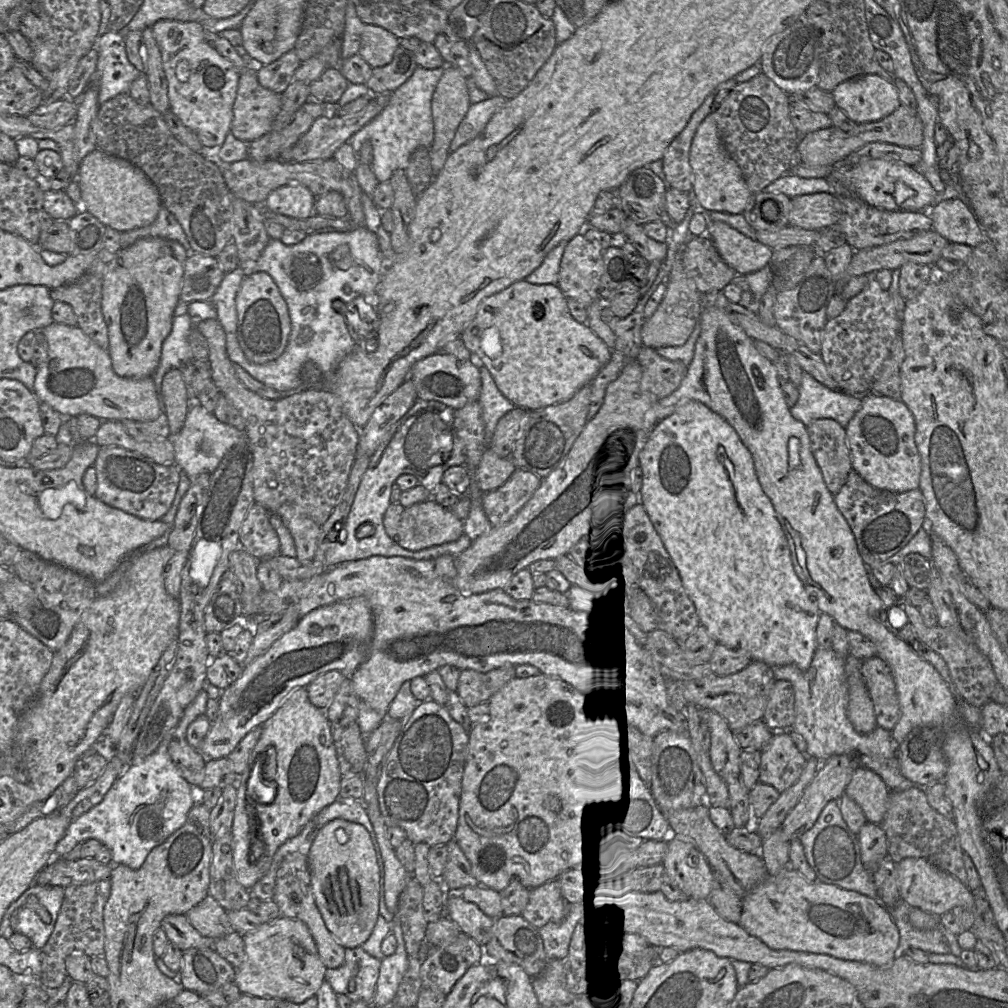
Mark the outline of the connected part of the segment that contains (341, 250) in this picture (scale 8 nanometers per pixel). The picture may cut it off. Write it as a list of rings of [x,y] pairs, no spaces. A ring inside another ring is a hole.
[[[366,226],[353,227],[348,232],[322,232],[307,235],[305,239],[295,245],[285,245],[280,239],[269,239],[267,246],[256,261],[239,263],[236,270],[223,276],[215,294],[210,299],[216,309],[217,320],[225,332],[226,350],[230,361],[240,365],[254,379],[283,395],[303,391],[301,367],[305,362],[313,361],[321,370],[320,383],[313,389],[330,391],[333,374],[337,366],[355,348],[355,343],[347,329],[345,316],[335,310],[333,302],[340,300],[346,305],[358,296],[364,296],[366,299],[373,297],[383,271],[384,259],[379,249],[378,237]],[[259,271],[268,273],[275,281],[287,303],[291,320],[291,332],[284,352],[280,357],[266,364],[254,364],[248,361],[237,339],[237,292],[245,275]]]

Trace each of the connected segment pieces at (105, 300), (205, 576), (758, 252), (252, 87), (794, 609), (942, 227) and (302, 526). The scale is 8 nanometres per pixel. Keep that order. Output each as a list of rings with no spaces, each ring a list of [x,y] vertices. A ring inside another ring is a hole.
[[[145,237],[136,240],[127,248],[121,248],[106,264],[102,286],[101,308],[108,328],[108,353],[114,372],[126,378],[152,376],[156,370],[162,344],[171,332],[173,312],[180,301],[184,264],[188,257],[185,248],[174,240],[160,237]]]
[[[202,539],[192,548],[191,561],[195,572],[191,570],[191,579],[199,591],[207,586],[220,555],[221,546],[217,542]]]
[[[707,212],[702,215],[706,221],[706,233],[718,254],[737,274],[746,275],[769,265],[773,251],[771,248],[722,221],[711,220]]]
[[[246,67],[240,72],[230,133],[248,144],[270,131],[280,109],[281,94],[261,86],[257,71]]]
[[[689,401],[657,423],[651,431],[640,453],[638,472],[641,476],[639,503],[648,515],[679,575],[682,586],[695,608],[699,626],[704,627],[718,644],[740,650],[752,661],[763,662],[770,667],[791,664],[806,671],[810,667],[817,649],[816,627],[822,612],[819,610],[816,600],[810,597],[795,573],[786,537],[773,506],[760,485],[753,458],[734,429],[701,402]]]
[[[939,198],[928,213],[932,230],[950,243],[974,248],[985,240],[984,232],[964,198]]]
[[[293,504],[281,505],[275,513],[290,531],[296,546],[296,559],[310,563],[316,553],[321,527]]]

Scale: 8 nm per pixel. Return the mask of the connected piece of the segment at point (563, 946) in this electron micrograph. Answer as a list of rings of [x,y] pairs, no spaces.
[[[569,903],[569,911],[559,922],[548,922],[539,928],[549,960],[567,960],[569,945],[577,923],[590,908],[590,903]]]

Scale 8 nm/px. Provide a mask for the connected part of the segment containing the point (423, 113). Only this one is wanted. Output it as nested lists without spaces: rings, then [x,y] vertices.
[[[417,67],[412,76],[391,93],[390,101],[372,121],[353,134],[348,143],[358,154],[362,144],[370,141],[373,147],[371,169],[379,182],[389,182],[393,172],[408,167],[412,153],[419,147],[430,148],[434,140],[432,96],[444,68]]]

